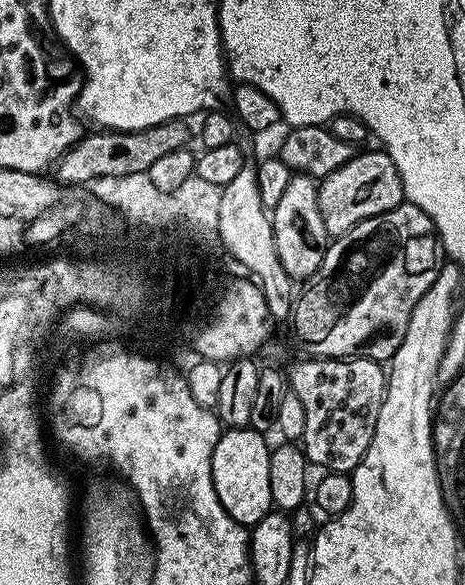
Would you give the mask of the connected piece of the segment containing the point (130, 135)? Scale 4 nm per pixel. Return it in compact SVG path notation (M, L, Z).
M172 118L170 122L163 124L155 124L151 128L143 128L142 130L106 130L102 129L101 134L86 133L76 144L65 151L62 158L57 159L55 163L55 175L58 183L64 184L66 187L76 184L83 184L92 177L99 176L128 176L135 173L149 173L151 164L157 163L161 157L167 152L175 152L176 150L186 149L189 143L189 125L188 121Z

